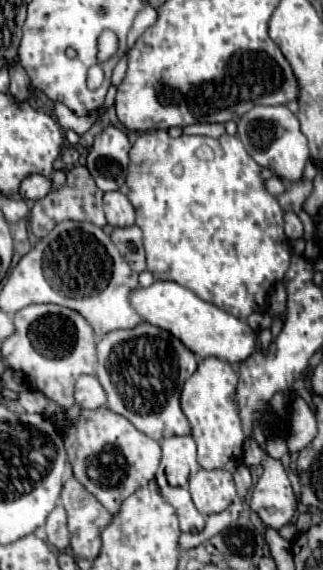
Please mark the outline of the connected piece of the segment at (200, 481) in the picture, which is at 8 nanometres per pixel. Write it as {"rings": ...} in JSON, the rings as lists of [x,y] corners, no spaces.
{"rings":[[[200,469],[192,473],[190,495],[202,515],[222,513],[236,499],[232,473],[226,469]]]}

